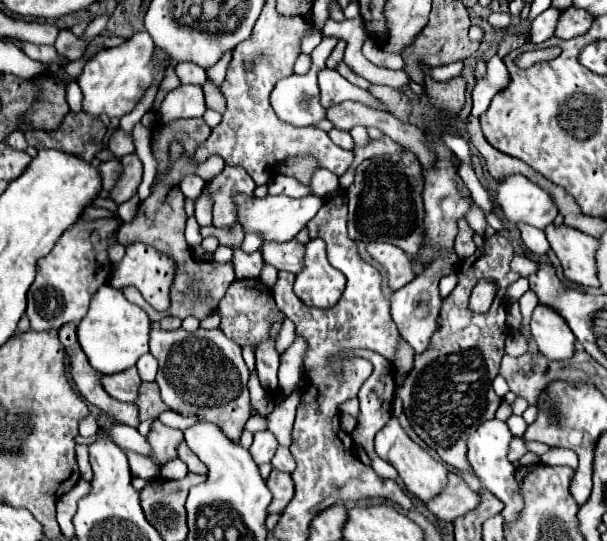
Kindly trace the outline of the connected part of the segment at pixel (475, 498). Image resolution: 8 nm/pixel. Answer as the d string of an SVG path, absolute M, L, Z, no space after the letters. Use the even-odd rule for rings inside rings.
M449 473L447 491L431 499L431 503L427 503L427 509L441 521L455 521L457 517L463 517L469 511L477 509L479 503L481 503L479 493L469 489L469 485L459 475Z

